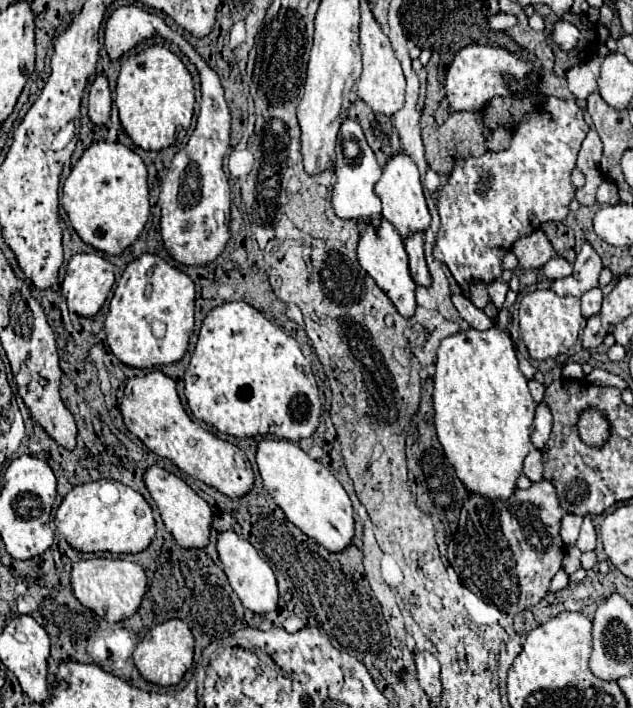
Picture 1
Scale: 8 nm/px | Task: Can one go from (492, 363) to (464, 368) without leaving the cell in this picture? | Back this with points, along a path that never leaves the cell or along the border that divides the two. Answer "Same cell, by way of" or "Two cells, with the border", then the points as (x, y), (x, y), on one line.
Same cell, by way of (486, 369)

